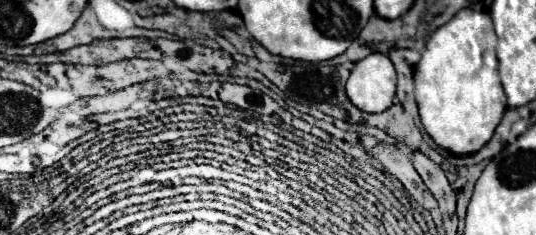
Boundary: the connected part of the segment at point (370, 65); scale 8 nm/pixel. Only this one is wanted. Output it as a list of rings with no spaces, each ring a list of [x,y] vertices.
[[[379,52],[355,62],[347,80],[349,100],[363,112],[385,112],[395,98],[397,74],[391,60]]]

